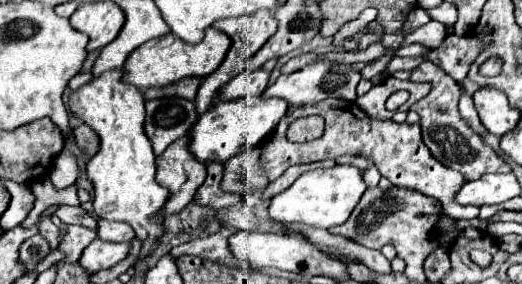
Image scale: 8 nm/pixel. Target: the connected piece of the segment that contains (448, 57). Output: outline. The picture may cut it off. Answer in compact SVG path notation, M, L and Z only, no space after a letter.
M449 35L445 43L437 49L431 49L425 59L437 63L447 75L451 75L457 83L463 83L473 59L481 53L483 41L475 37L459 37Z

